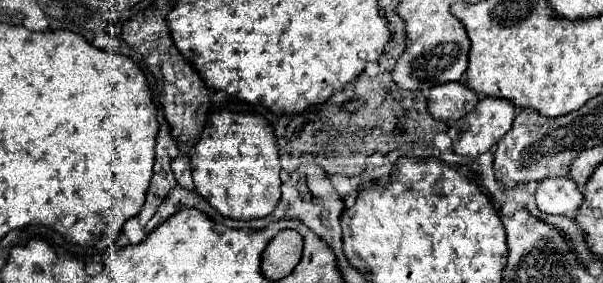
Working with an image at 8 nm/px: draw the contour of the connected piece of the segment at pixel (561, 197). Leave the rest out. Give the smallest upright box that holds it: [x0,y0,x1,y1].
[535,177,583,217]

